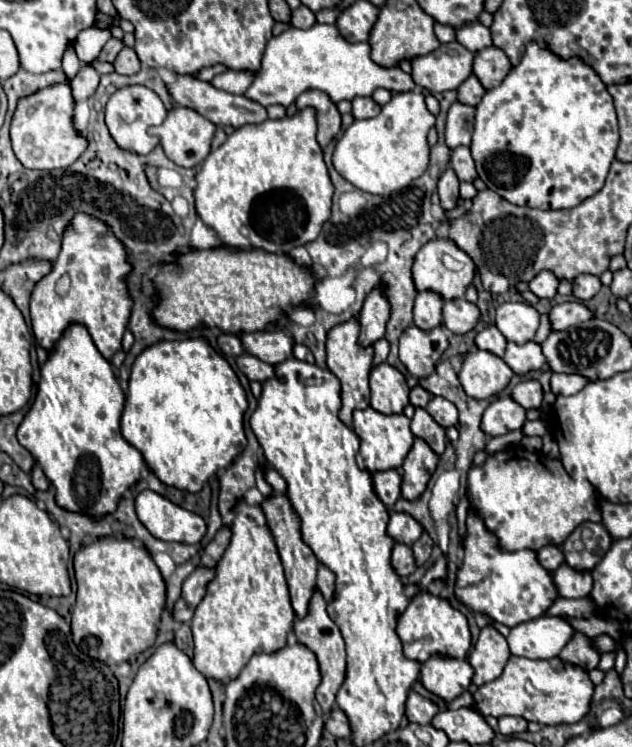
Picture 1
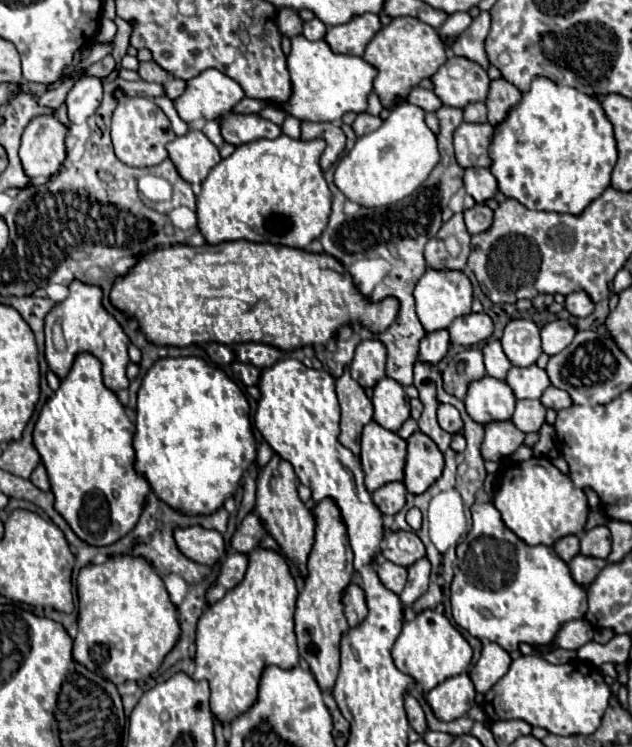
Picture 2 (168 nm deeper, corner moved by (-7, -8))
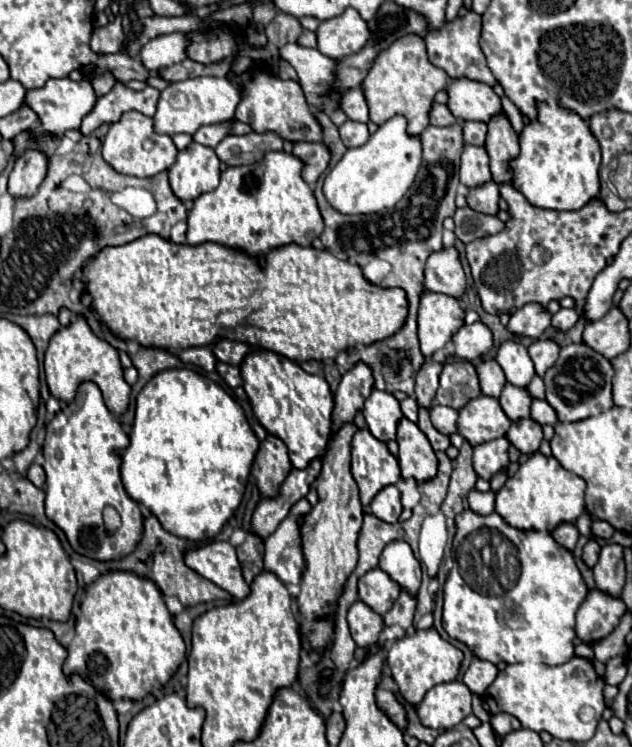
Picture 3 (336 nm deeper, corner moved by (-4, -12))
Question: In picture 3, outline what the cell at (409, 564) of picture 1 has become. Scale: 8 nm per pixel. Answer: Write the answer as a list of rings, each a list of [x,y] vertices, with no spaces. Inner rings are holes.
[[[380,568],[366,572],[366,576],[358,580],[358,598],[378,614],[386,614],[396,602],[398,594],[398,584],[394,584]]]

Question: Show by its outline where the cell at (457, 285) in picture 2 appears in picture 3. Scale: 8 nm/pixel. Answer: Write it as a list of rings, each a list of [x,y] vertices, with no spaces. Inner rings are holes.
[[[424,292],[418,312],[418,338],[424,358],[442,350],[464,324],[464,310],[452,296]]]

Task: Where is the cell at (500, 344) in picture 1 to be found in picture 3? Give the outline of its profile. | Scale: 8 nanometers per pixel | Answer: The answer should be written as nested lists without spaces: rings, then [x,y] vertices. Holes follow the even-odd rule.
[[[486,360],[480,366],[476,366],[476,372],[478,372],[482,394],[490,396],[490,398],[498,398],[506,384],[506,376],[504,376],[500,364],[496,360]]]

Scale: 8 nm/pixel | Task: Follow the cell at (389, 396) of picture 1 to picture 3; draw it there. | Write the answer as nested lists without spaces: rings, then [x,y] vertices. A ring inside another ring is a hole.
[[[372,390],[372,394],[366,398],[362,408],[366,426],[374,438],[380,442],[396,440],[396,426],[402,418],[402,410],[398,400],[382,390]]]

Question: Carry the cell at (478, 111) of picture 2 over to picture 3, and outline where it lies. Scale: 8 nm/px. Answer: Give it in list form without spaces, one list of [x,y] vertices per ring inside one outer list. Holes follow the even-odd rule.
[[[464,122],[464,140],[472,146],[484,146],[486,142],[486,124],[482,122]]]

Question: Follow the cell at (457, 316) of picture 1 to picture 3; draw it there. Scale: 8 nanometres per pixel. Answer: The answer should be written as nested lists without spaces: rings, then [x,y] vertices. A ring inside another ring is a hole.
[[[474,322],[470,326],[462,326],[454,338],[456,356],[462,360],[476,360],[492,350],[492,332],[482,322]]]

